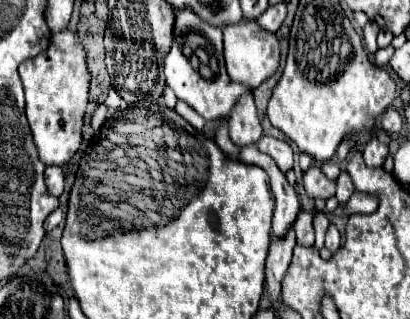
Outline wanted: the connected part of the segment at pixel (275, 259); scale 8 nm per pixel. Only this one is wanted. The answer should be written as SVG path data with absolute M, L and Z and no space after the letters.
M291 226L291 232L287 232L287 236L283 236L283 240L275 240L275 236L271 238L271 246L269 246L269 256L267 256L267 294L271 300L279 298L281 294L281 278L291 262L291 254L295 248L297 240L295 240L295 228Z

